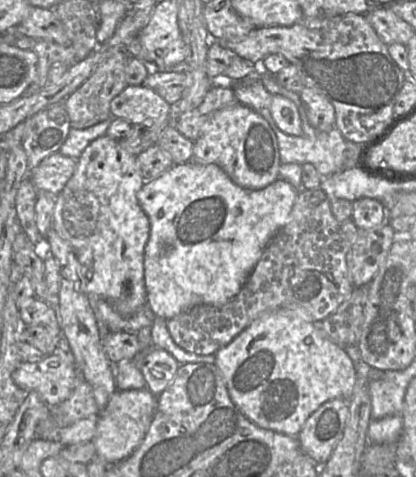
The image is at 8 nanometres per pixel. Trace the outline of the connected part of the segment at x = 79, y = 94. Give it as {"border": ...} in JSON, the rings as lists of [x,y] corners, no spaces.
{"border":[[[125,50],[115,51],[96,67],[91,76],[74,93],[65,99],[65,108],[73,129],[85,129],[112,119],[110,103],[128,86],[125,74],[129,58]]]}

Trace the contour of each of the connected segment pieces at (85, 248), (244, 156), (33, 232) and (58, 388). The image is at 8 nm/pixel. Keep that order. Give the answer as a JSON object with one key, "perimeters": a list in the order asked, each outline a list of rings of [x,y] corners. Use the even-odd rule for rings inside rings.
{"perimeters":[[[[102,136],[93,140],[82,152],[81,156],[76,160],[76,169],[67,182],[62,192],[56,196],[56,202],[53,211],[53,229],[57,234],[62,237],[74,250],[75,259],[78,263],[78,271],[80,279],[80,285],[83,292],[92,297],[105,299],[113,309],[123,317],[130,317],[134,315],[140,308],[146,306],[146,289],[144,282],[144,248],[147,243],[150,234],[150,223],[147,215],[142,210],[137,200],[137,193],[145,183],[142,178],[140,168],[136,159],[133,156],[123,150],[117,140],[114,140],[108,136]]],[[[239,102],[211,114],[193,143],[193,155],[189,161],[216,164],[233,182],[250,190],[263,189],[277,180],[281,165],[277,138],[269,123],[260,114]]],[[[25,178],[16,194],[15,208],[22,230],[27,234],[32,242],[44,238],[37,228],[35,216],[35,204],[38,191],[29,178]]],[[[54,351],[37,362],[21,361],[13,373],[15,383],[35,391],[49,406],[66,400],[77,386],[77,368],[71,351]]]]}

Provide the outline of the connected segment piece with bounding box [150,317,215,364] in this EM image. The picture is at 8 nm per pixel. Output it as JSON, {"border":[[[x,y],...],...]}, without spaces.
{"border":[[[155,317],[150,326],[151,340],[154,348],[160,348],[169,352],[180,364],[186,363],[215,363],[215,354],[197,355],[186,352],[180,348],[171,338],[167,329],[167,320]]]}

